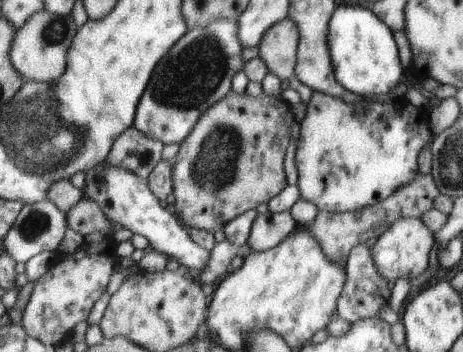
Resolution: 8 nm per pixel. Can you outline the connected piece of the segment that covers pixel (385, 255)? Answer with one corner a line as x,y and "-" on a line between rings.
419,217
397,219
381,236
372,248
372,259
376,269
388,282
397,278
413,278
423,274
429,264
429,254
435,244
435,233

